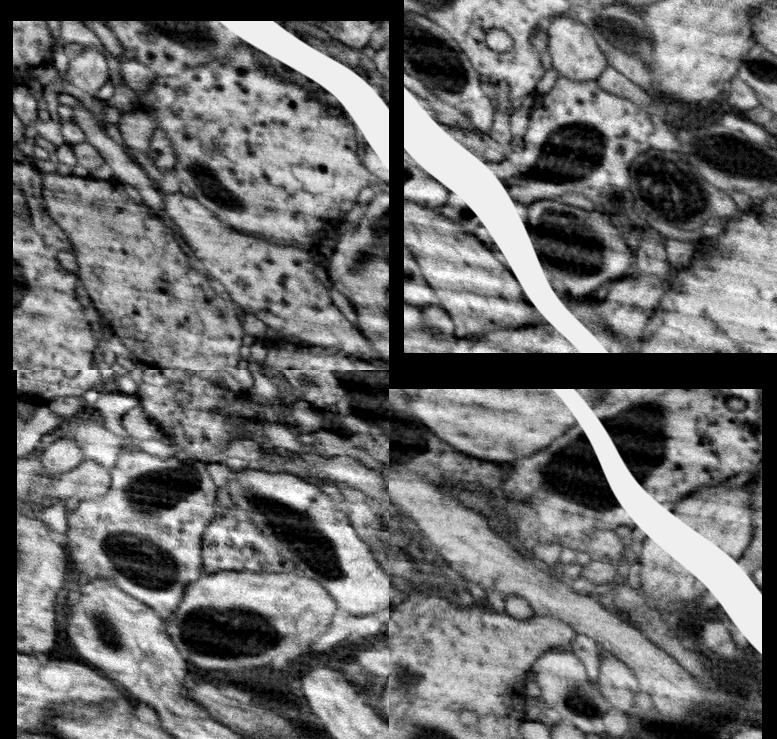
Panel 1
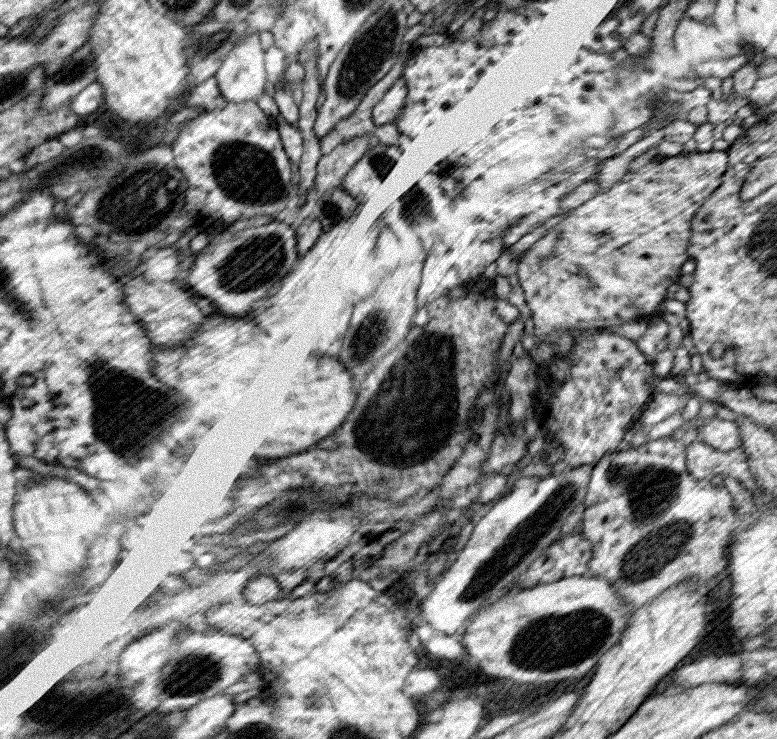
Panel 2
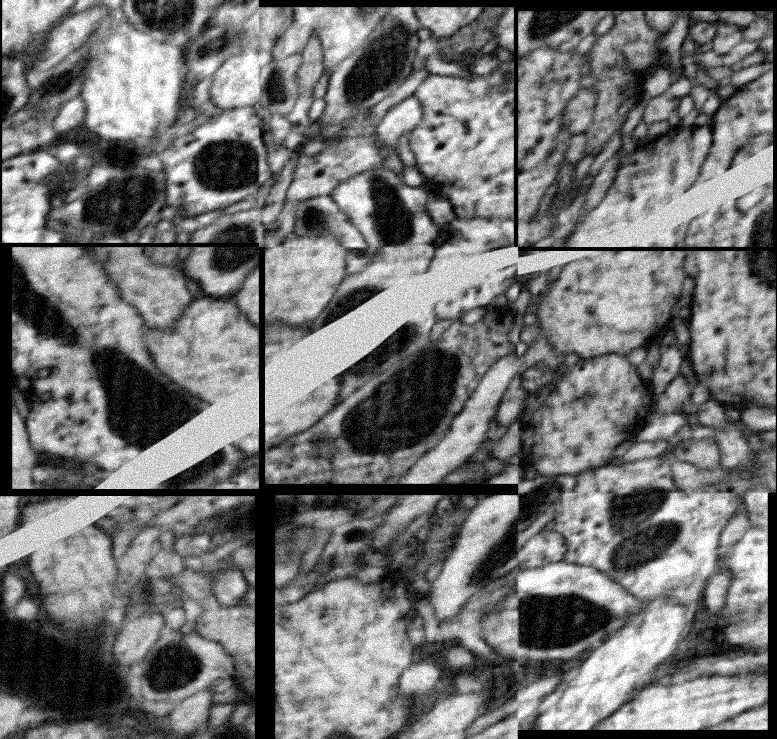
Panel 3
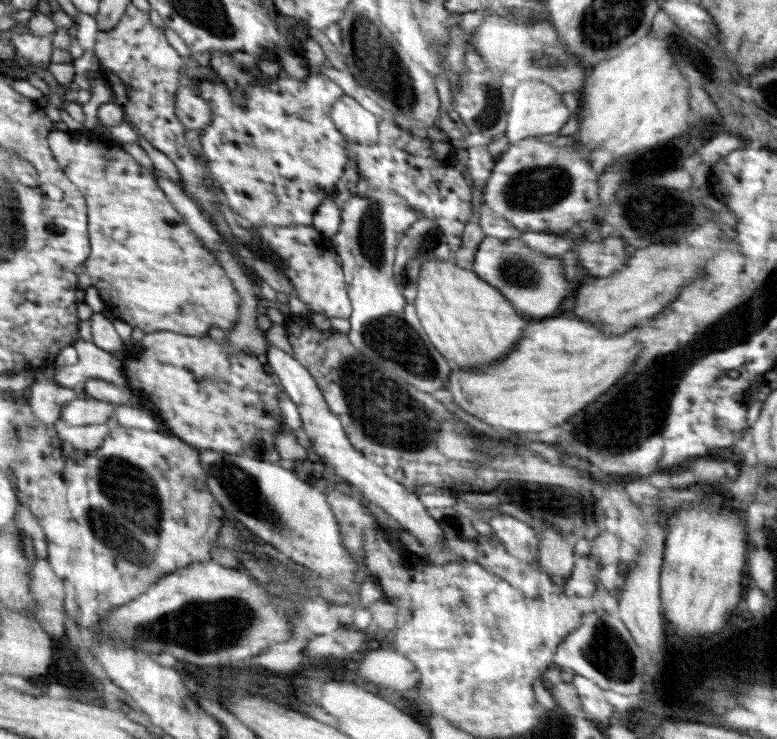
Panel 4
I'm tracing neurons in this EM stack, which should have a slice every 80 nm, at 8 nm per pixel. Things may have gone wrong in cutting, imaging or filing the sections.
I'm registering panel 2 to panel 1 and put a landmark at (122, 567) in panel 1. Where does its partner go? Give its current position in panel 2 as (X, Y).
(669, 557)

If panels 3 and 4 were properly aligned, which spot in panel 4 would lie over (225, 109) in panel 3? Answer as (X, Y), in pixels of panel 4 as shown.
(548, 131)

